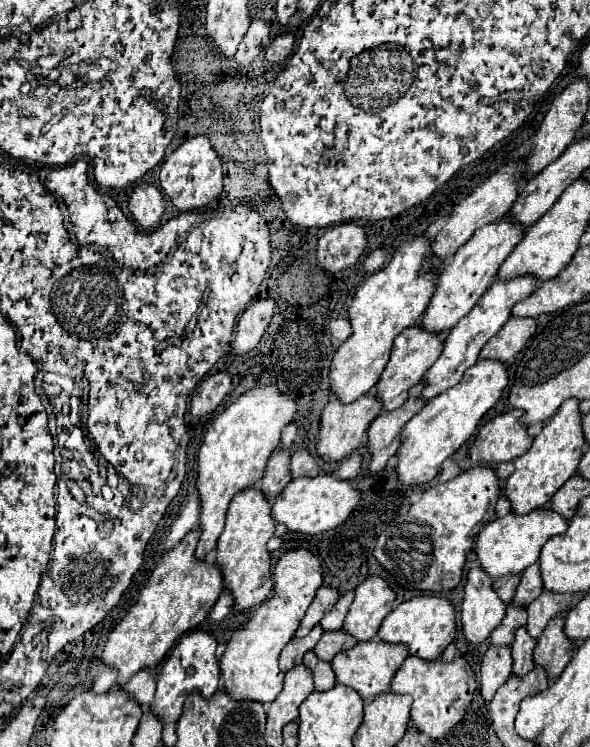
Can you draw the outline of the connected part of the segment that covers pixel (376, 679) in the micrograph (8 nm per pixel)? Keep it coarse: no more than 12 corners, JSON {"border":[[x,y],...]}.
{"border":[[381,639],[335,655],[337,683],[367,701],[389,689],[407,647]]}

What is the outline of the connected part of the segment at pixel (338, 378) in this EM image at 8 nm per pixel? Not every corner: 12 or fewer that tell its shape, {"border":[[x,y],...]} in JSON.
{"border":[[425,233],[359,285],[353,335],[329,369],[351,403],[375,387],[391,343],[421,321],[439,271]]}

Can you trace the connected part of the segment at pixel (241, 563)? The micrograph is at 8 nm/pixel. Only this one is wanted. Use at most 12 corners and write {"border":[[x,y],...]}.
{"border":[[257,487],[233,497],[217,543],[235,609],[271,593],[277,523]]}

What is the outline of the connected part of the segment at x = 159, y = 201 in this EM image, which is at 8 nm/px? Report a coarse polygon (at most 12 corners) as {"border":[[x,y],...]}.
{"border":[[139,185],[129,211],[143,229],[153,229],[165,213],[163,195]]}

